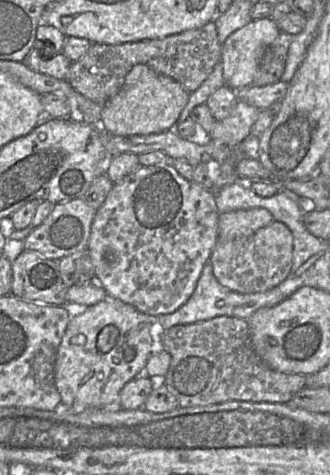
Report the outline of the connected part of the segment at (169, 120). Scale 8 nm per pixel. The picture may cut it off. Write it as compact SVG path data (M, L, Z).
M145 64L135 65L120 91L102 105L100 127L116 136L149 135L173 130L189 99L176 80L160 75Z

